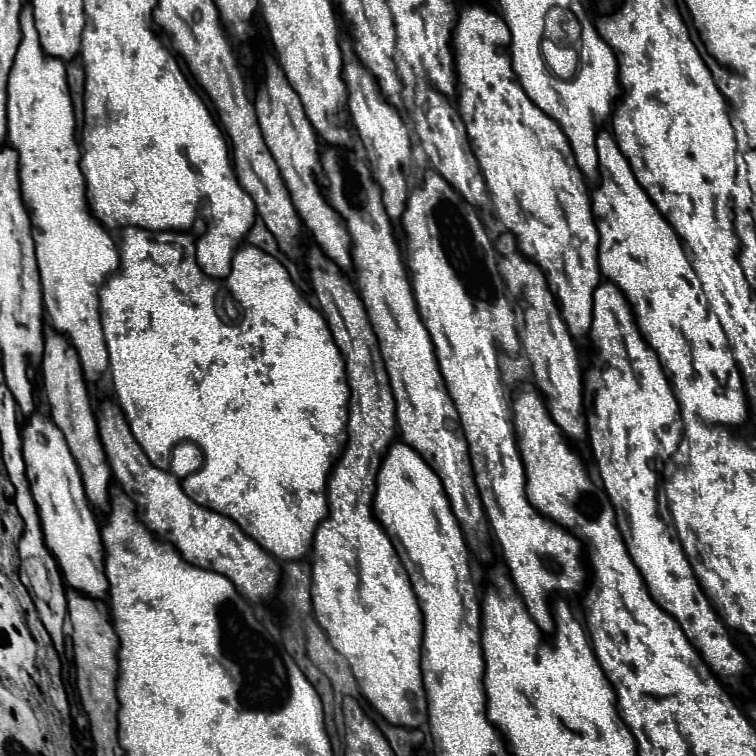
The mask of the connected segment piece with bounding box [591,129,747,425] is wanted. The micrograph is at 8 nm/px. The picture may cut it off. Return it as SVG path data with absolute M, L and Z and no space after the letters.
M597 131L597 155L599 155L599 175L601 183L591 189L591 211L599 231L599 269L601 275L623 291L627 301L633 307L637 325L643 333L643 339L657 351L661 367L669 383L677 389L683 403L695 405L697 415L707 423L723 425L745 425L747 423L747 403L743 391L743 379L723 335L717 315L711 311L709 301L701 289L701 283L691 269L675 229L659 213L655 203L647 197L645 189L637 183L629 161L623 157L615 139L609 131Z

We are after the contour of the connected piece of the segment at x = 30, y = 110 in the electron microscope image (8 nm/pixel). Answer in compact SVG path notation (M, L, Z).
M25 1L21 15L21 33L23 39L19 43L9 83L7 83L7 141L13 149L19 151L19 181L21 181L21 195L31 219L31 231L37 251L39 275L41 275L41 291L43 291L43 305L45 311L59 333L69 335L71 345L77 349L85 379L95 383L101 377L101 371L107 367L107 347L99 319L99 285L107 279L109 273L115 273L119 267L119 253L117 247L101 225L97 217L91 215L89 203L85 197L85 177L79 171L79 147L75 143L75 113L73 103L67 87L67 73L65 61L53 55L47 55L39 43L37 29L33 25L33 7Z

